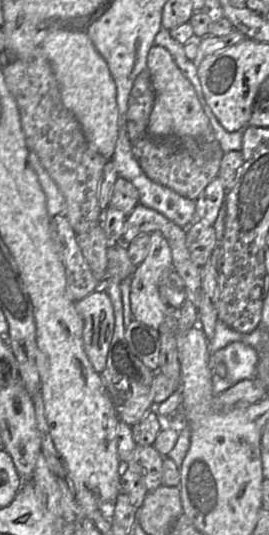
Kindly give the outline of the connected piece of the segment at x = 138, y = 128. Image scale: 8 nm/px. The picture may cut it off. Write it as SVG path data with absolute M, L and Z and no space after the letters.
M143 70L135 79L129 100L127 134L132 152L146 176L183 197L196 200L207 185L218 176L223 150L217 140L200 143L191 137L157 137L148 133L148 122L155 102L155 91L149 71Z

